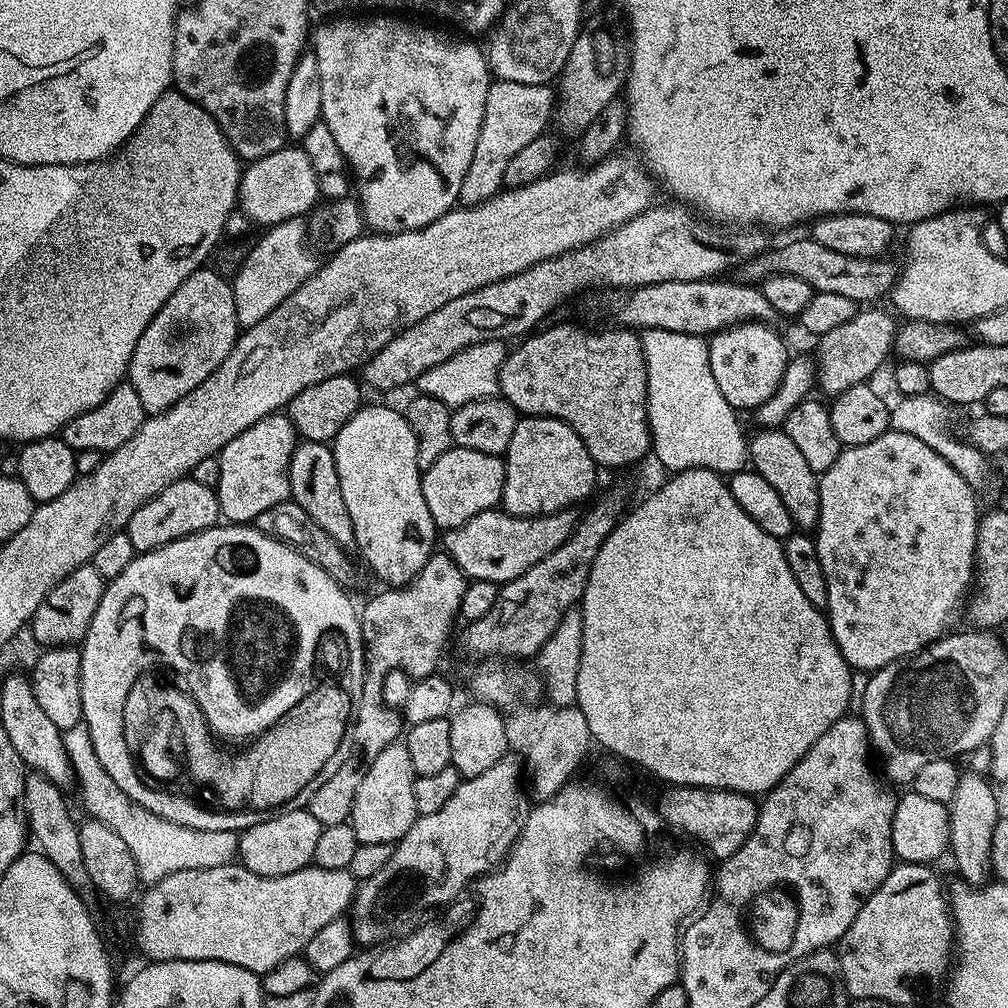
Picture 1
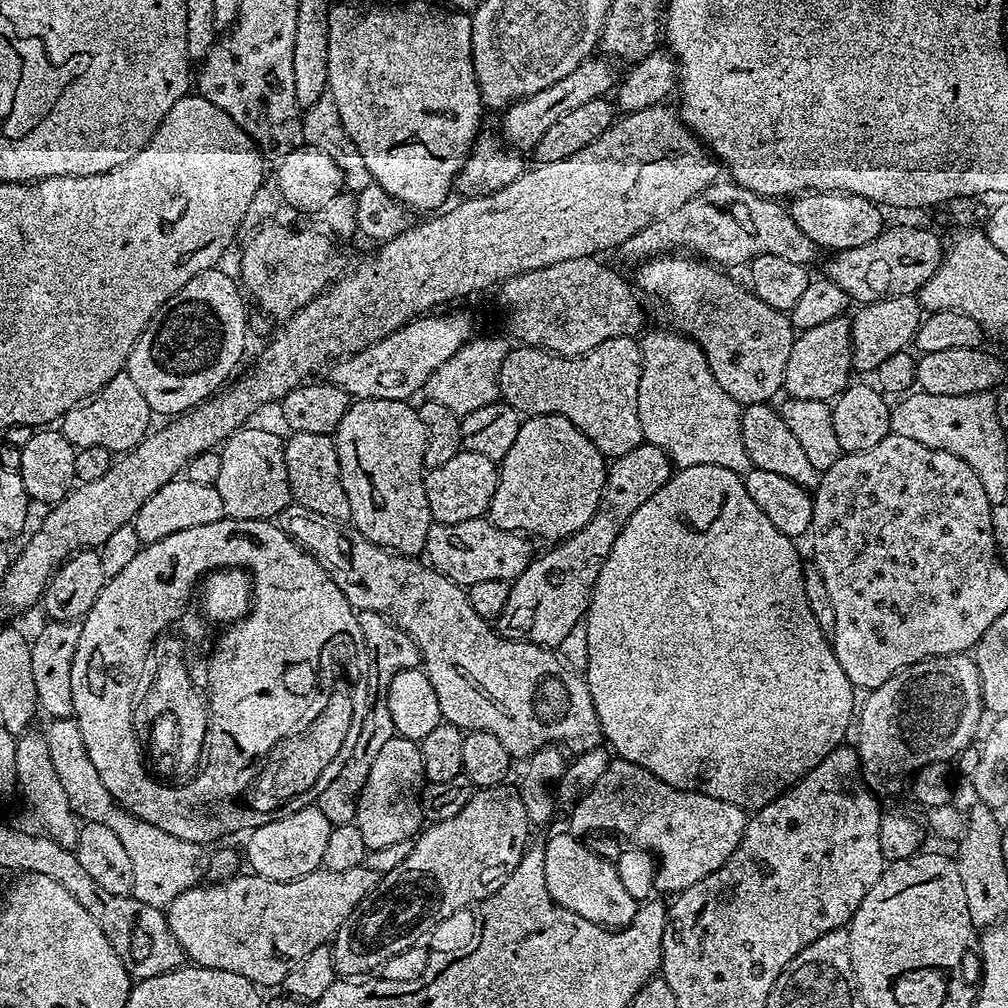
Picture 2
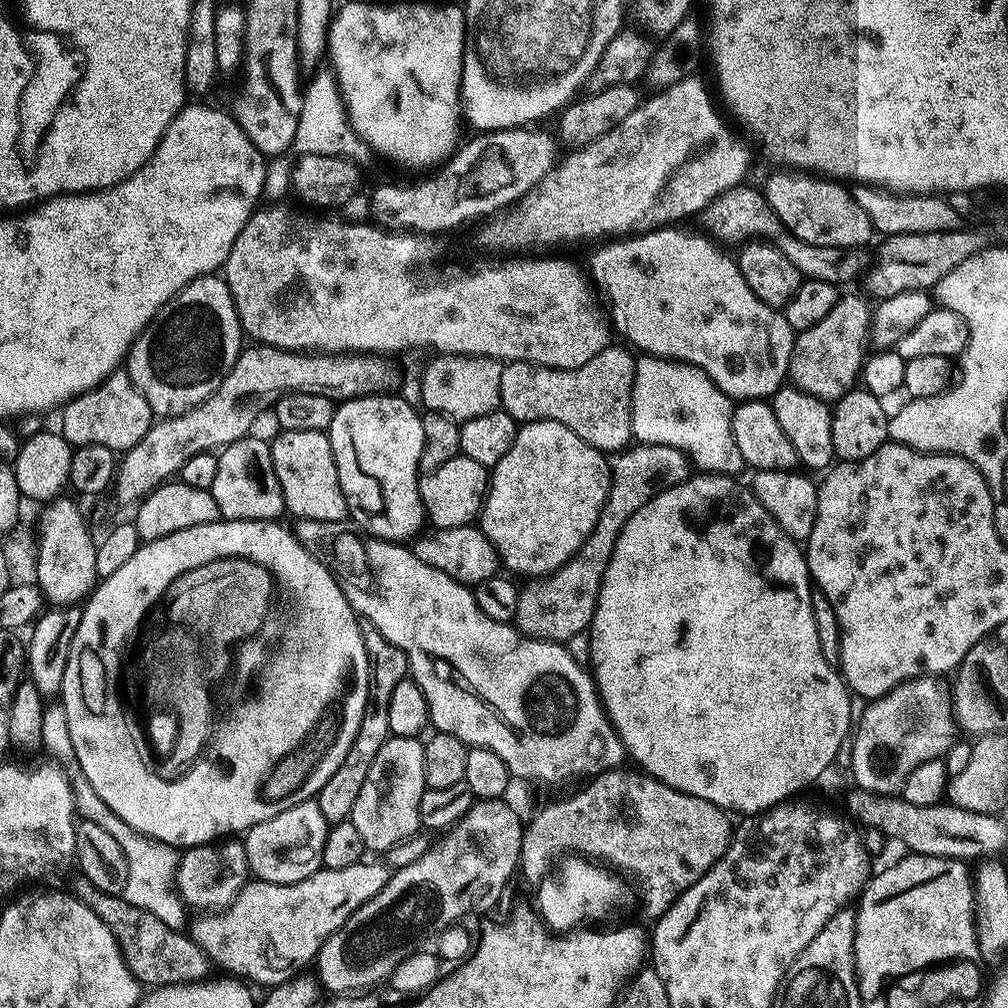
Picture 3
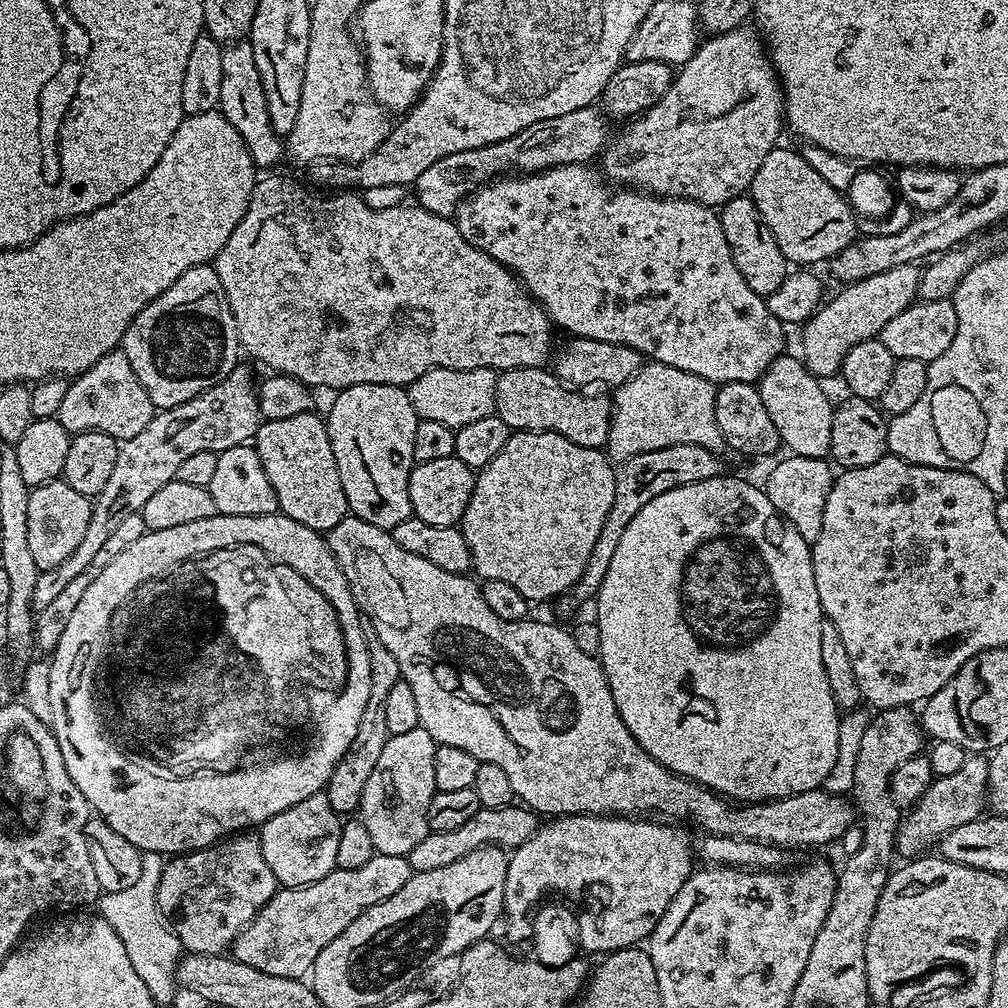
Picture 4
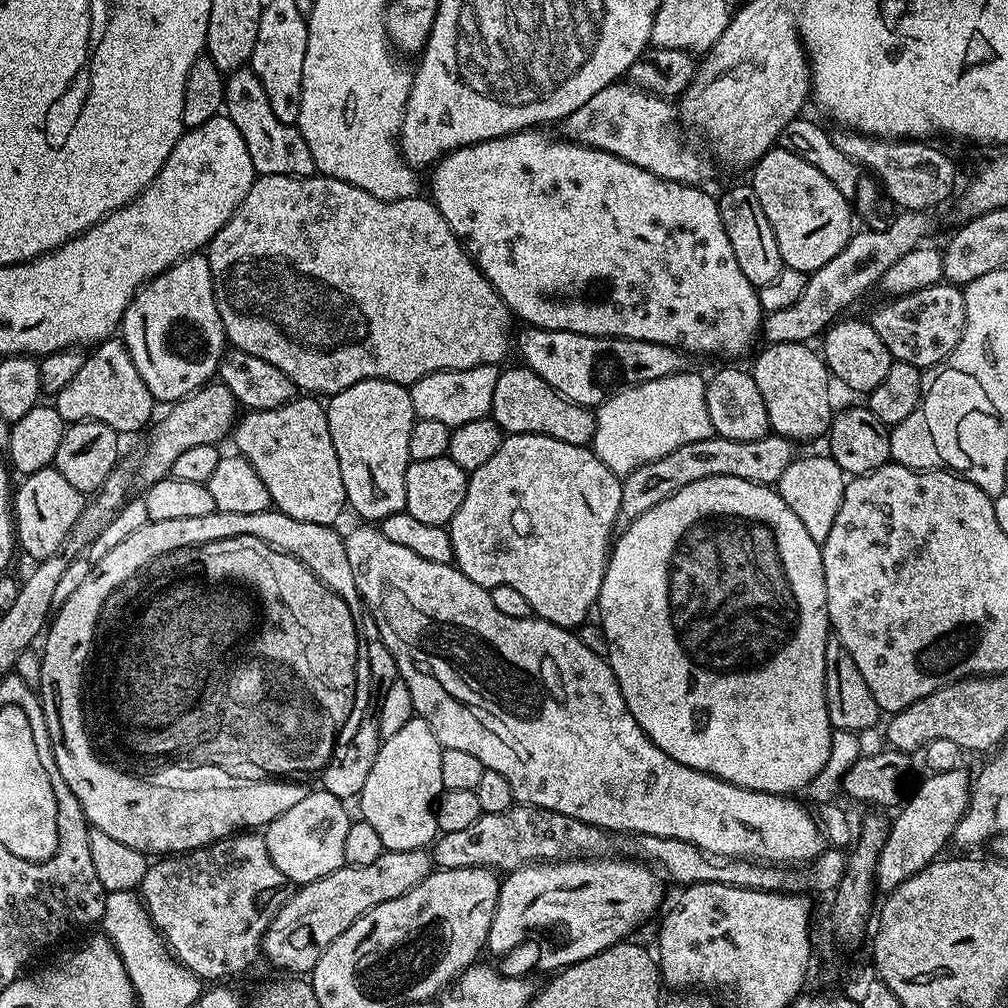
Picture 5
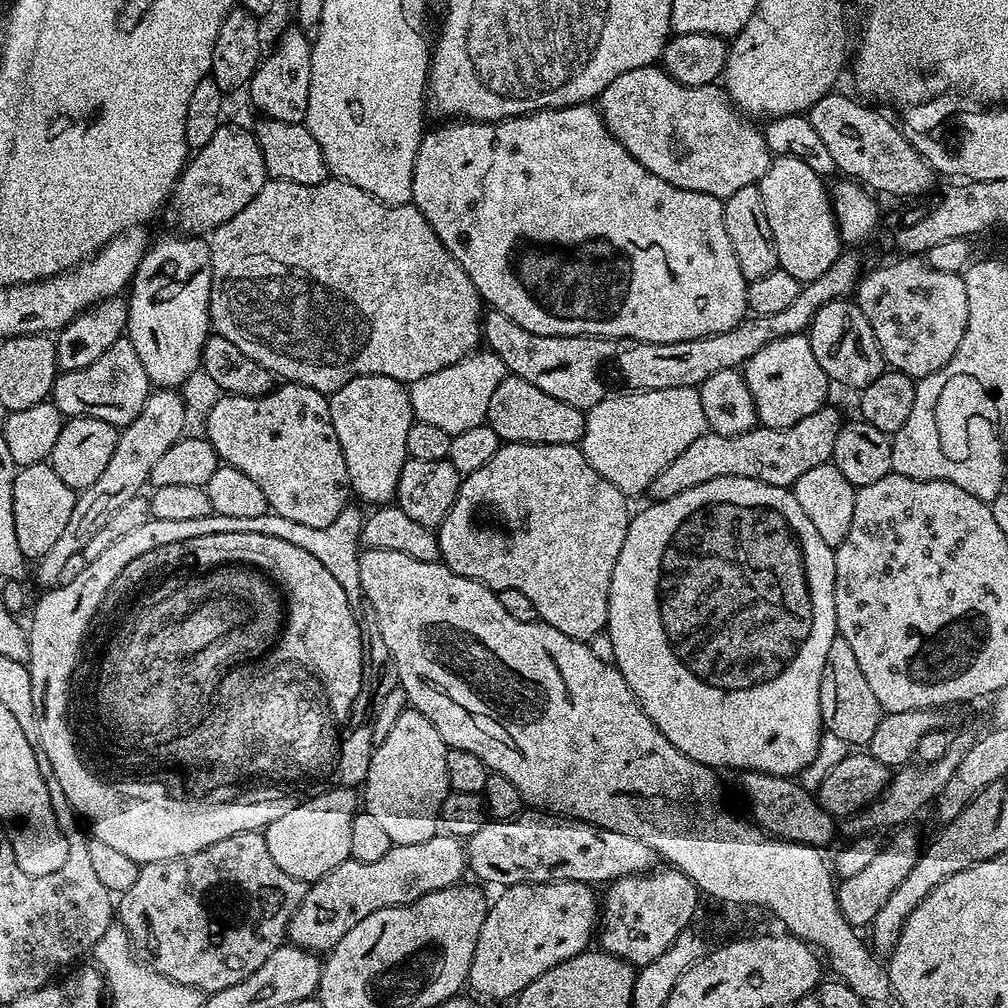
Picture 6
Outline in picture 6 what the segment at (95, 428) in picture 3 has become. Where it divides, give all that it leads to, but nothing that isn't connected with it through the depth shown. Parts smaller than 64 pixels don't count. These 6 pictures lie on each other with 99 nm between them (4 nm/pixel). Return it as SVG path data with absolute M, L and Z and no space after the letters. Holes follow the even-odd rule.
M121 338L90 366L73 372L60 372L52 387L50 400L65 418L89 416L123 430L127 424L134 422L134 418L138 418L149 391L150 381L134 346L128 339Z

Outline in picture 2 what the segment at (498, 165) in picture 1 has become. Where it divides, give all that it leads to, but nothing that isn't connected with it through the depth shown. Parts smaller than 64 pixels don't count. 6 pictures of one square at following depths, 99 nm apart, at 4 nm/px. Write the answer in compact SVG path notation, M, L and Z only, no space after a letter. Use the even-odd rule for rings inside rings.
M586 58L578 66L578 70L574 70L574 74L566 74L562 82L554 82L554 86L548 86L546 90L538 90L538 94L513 100L502 112L504 121L500 128L504 131L503 143L516 150L535 149L538 138L542 138L542 134L546 134L546 130L550 130L550 126L554 126L558 118L570 114L570 110L578 110L578 106L585 102L607 97L618 83L618 72L616 76L615 70L607 64L609 61L604 60Z

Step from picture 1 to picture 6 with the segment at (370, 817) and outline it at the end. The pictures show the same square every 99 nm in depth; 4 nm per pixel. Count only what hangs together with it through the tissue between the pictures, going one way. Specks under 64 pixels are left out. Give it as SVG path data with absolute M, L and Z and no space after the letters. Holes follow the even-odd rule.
M405 710L394 722L394 730L386 734L386 738L375 745L368 777L362 785L362 800L366 803L366 810L374 814L374 818L390 834L393 845L413 844L414 842L426 842L430 837L437 835L438 821L440 819L440 807L449 794L448 779L446 778L446 754L449 747L445 744L442 734L434 730L430 718L426 718L421 712Z

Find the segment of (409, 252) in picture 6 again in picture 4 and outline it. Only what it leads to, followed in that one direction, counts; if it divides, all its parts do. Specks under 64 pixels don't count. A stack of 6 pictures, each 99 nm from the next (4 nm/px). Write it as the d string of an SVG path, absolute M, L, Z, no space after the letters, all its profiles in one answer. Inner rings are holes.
M268 174L268 176L259 181L256 189L252 191L252 197L248 203L246 214L242 218L242 222L238 222L238 226L234 226L234 234L230 234L230 238L226 238L226 246L222 246L222 250L216 255L214 267L218 274L218 282L222 282L222 290L226 294L226 302L230 306L230 314L234 314L234 322L236 323L236 333L240 339L240 347L245 353L249 352L256 360L261 360L266 364L268 369L273 373L292 376L295 380L300 380L303 384L311 386L313 389L332 388L331 390L339 390L349 388L355 384L399 384L407 386L413 384L422 374L426 374L432 368L453 368L454 370L474 370L475 368L490 368L497 373L509 372L515 368L544 368L549 363L550 357L553 355L552 348L552 331L554 325L552 319L548 317L548 311L536 301L535 296L531 296L528 289L521 284L519 278L506 267L505 264L499 264L494 258L490 258L490 254L486 254L482 250L478 250L474 246L470 246L470 242L466 242L466 238L462 238L462 234L458 230L455 219L447 216L439 216L438 214L430 214L425 208L419 206L397 206L387 208L386 210L374 210L367 202L356 194L321 194L319 191L313 190L311 187L303 188L296 180L287 180L284 176L272 176L276 174Z

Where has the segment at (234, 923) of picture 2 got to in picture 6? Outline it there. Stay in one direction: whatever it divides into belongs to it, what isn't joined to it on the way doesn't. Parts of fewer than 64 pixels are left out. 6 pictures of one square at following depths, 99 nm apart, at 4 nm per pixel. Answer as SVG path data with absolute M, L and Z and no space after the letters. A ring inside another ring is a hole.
M437 834L426 842L397 844L378 862L349 859L309 887L304 901L292 914L287 939L307 952L327 954L366 914L374 910L412 904L434 890L451 888L466 876L464 844L455 836Z

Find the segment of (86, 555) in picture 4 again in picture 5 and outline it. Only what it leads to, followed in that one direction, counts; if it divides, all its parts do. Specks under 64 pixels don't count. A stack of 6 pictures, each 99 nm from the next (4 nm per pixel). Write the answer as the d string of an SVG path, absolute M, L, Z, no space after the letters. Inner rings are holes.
M219 382L209 383L207 386L193 392L192 395L184 397L182 400L177 400L171 405L172 408L160 421L155 421L154 427L147 433L148 445L144 448L144 457L140 460L140 476L138 472L138 480L141 485L147 486L163 480L165 476L171 473L174 462L185 450L190 450L194 446L206 446L207 444L219 445L220 439L227 437L231 433L238 419L238 405L234 394L230 394L230 390L226 390L226 386Z

